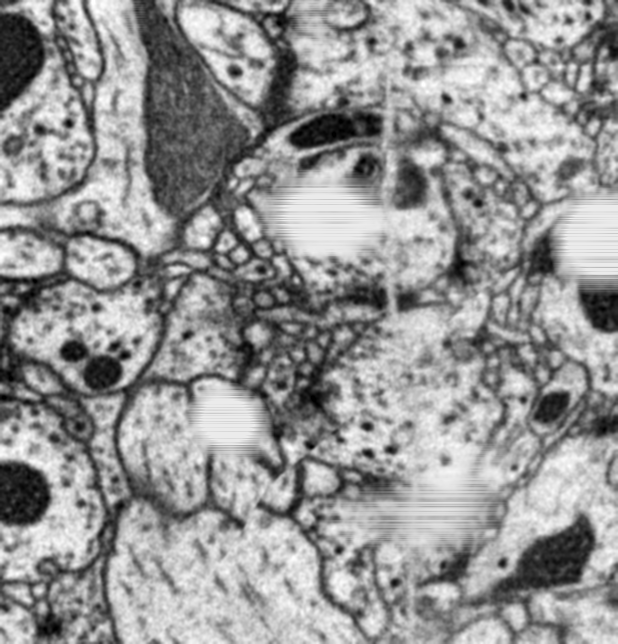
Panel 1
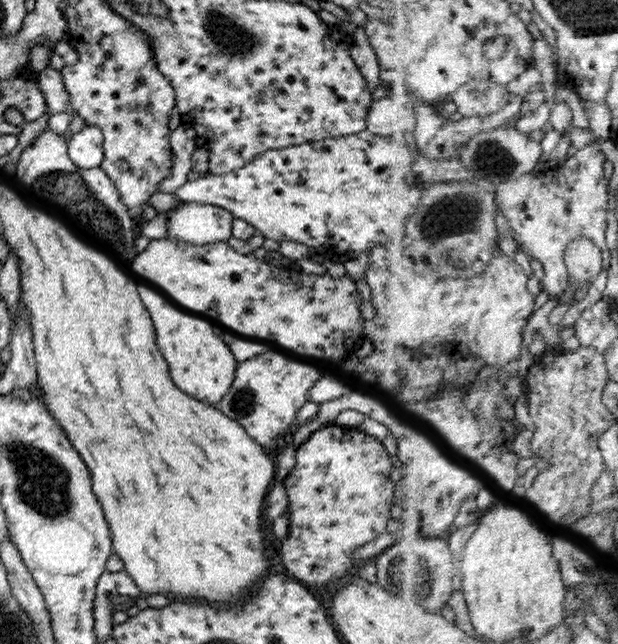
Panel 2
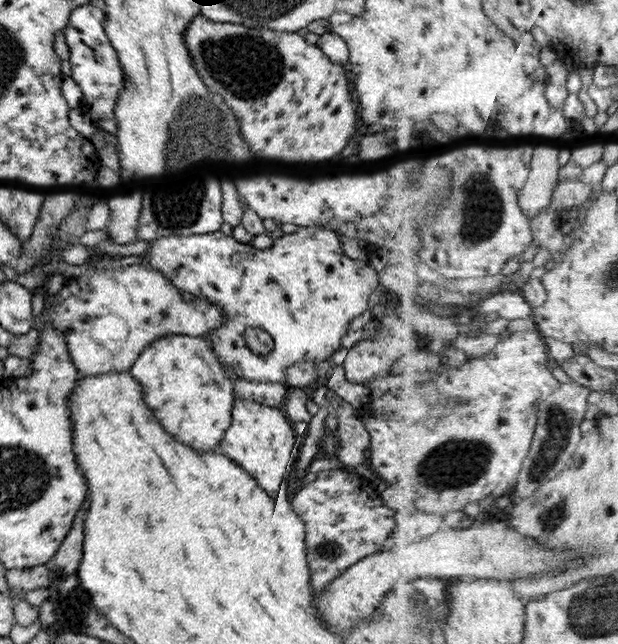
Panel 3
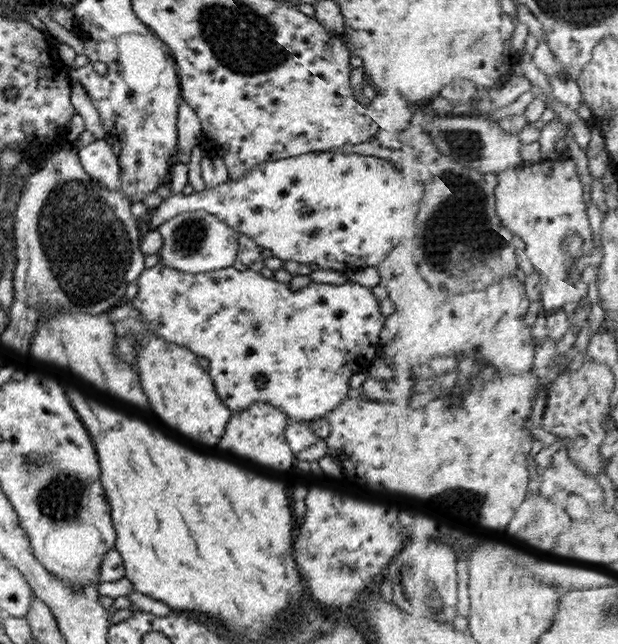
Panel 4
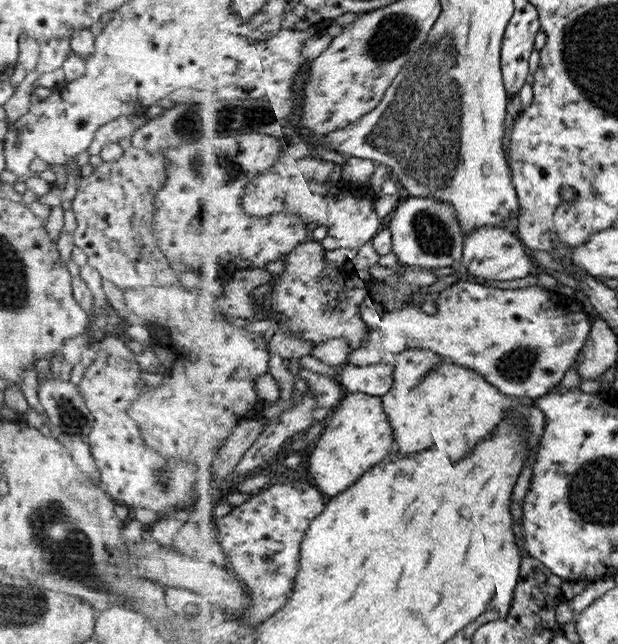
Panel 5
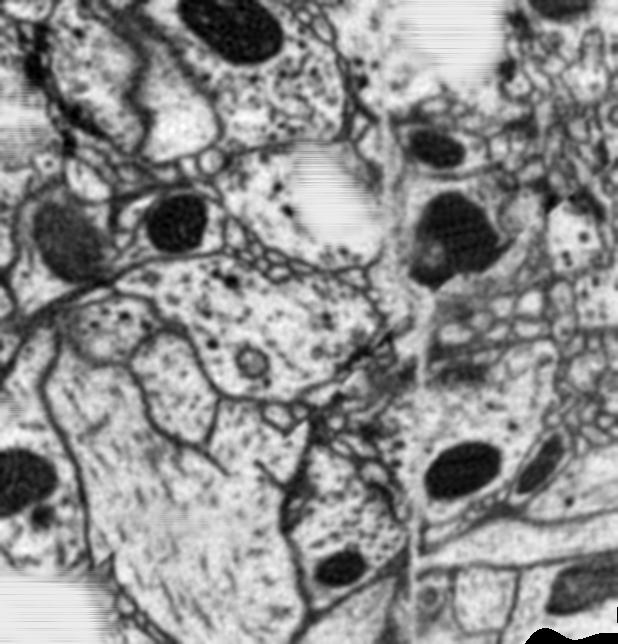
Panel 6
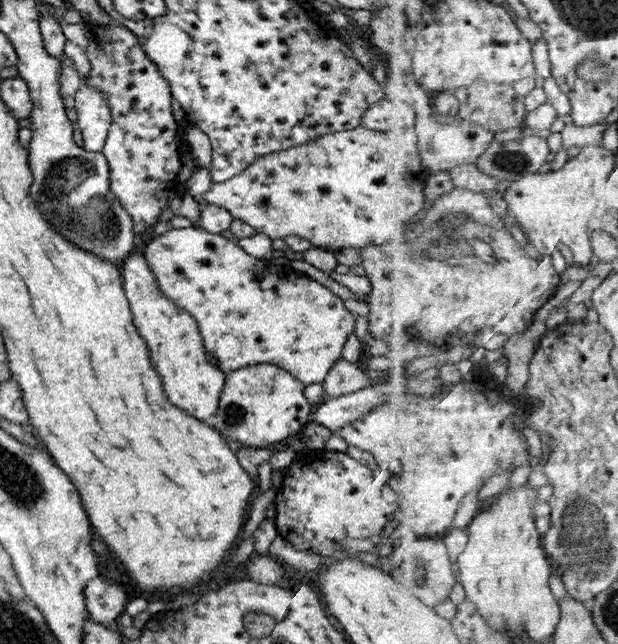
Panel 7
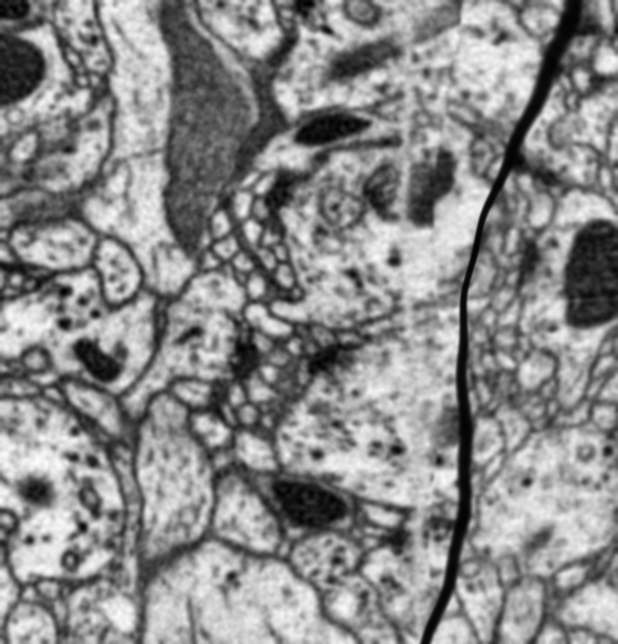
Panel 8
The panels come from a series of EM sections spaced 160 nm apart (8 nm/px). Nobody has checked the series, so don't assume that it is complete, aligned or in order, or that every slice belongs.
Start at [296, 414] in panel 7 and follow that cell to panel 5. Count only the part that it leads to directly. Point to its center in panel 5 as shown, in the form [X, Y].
[355, 437]

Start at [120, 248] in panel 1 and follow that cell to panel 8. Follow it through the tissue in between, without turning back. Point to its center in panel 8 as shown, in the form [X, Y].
[120, 277]

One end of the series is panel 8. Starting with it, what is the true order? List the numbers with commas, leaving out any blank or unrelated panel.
8, 1, 5, 3, 6, 4, 2, 7

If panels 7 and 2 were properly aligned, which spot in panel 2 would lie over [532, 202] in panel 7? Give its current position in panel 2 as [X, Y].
[533, 203]

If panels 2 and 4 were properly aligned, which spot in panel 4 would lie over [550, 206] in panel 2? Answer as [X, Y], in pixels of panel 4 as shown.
[543, 197]

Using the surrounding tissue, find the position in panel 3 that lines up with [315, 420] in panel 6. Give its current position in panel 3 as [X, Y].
[300, 419]

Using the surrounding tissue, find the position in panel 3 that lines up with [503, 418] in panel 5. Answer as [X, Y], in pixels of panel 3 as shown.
[122, 405]

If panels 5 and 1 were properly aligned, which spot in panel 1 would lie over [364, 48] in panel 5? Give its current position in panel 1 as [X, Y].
[253, 51]

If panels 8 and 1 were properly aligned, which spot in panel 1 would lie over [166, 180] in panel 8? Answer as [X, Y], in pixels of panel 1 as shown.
[152, 187]

